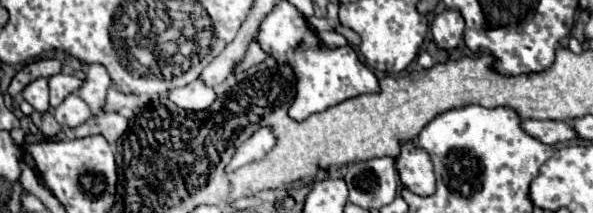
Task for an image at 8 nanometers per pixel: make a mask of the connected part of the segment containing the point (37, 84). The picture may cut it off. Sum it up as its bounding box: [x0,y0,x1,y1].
[22,79,50,113]

